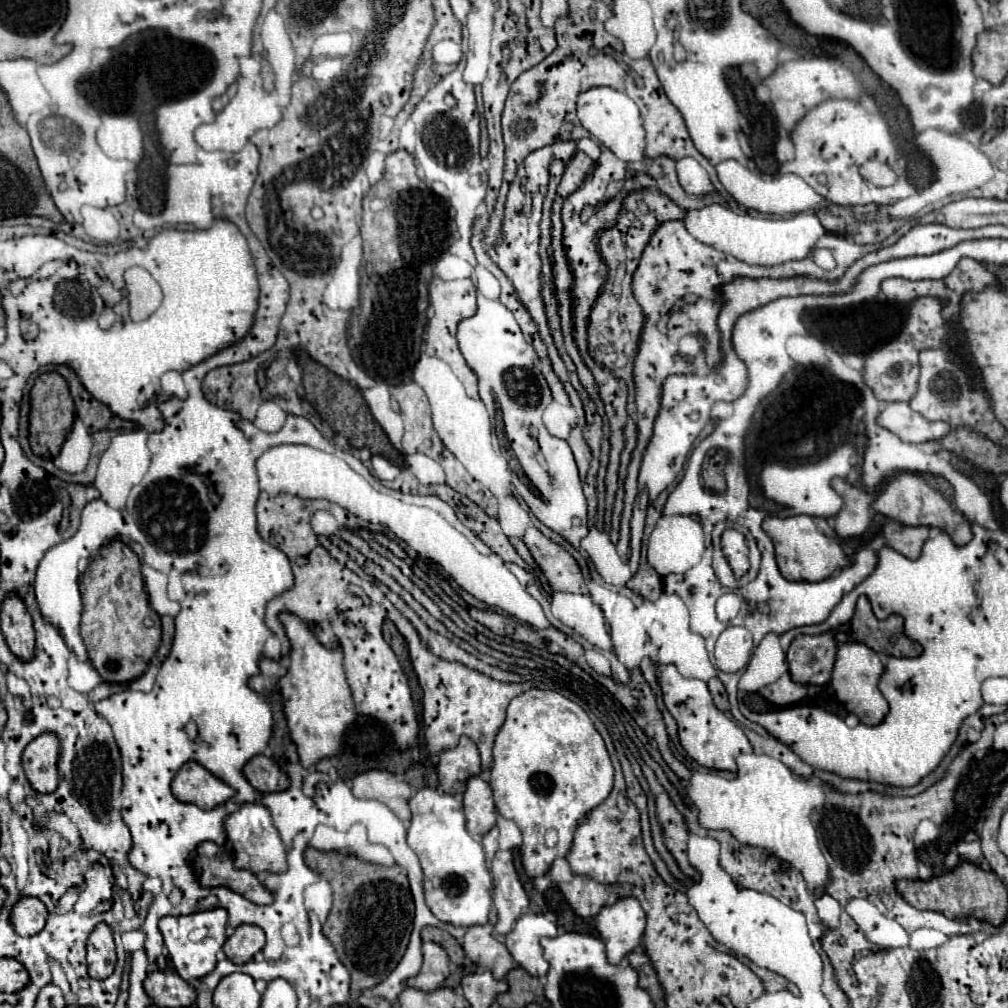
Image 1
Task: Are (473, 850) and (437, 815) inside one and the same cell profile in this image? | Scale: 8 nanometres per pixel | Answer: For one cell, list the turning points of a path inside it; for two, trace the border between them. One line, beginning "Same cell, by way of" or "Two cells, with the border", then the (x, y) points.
Same cell, by way of (455, 829)

